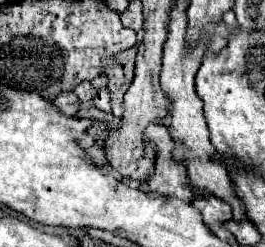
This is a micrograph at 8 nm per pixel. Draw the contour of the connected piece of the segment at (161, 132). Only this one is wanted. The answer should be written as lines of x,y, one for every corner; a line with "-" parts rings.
150,123
144,131
144,139
156,145
156,165
152,175
140,183
142,191
160,191
168,197
176,197
182,201
192,201
192,189
184,185
186,169
172,157
174,139
170,139
168,127

